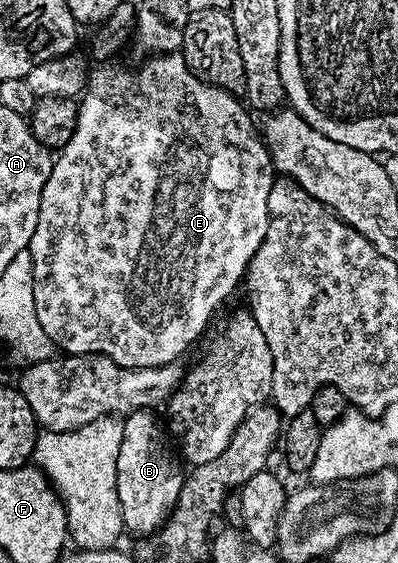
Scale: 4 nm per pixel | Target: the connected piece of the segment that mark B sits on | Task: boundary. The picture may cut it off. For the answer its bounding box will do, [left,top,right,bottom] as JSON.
[116,409,186,536]

